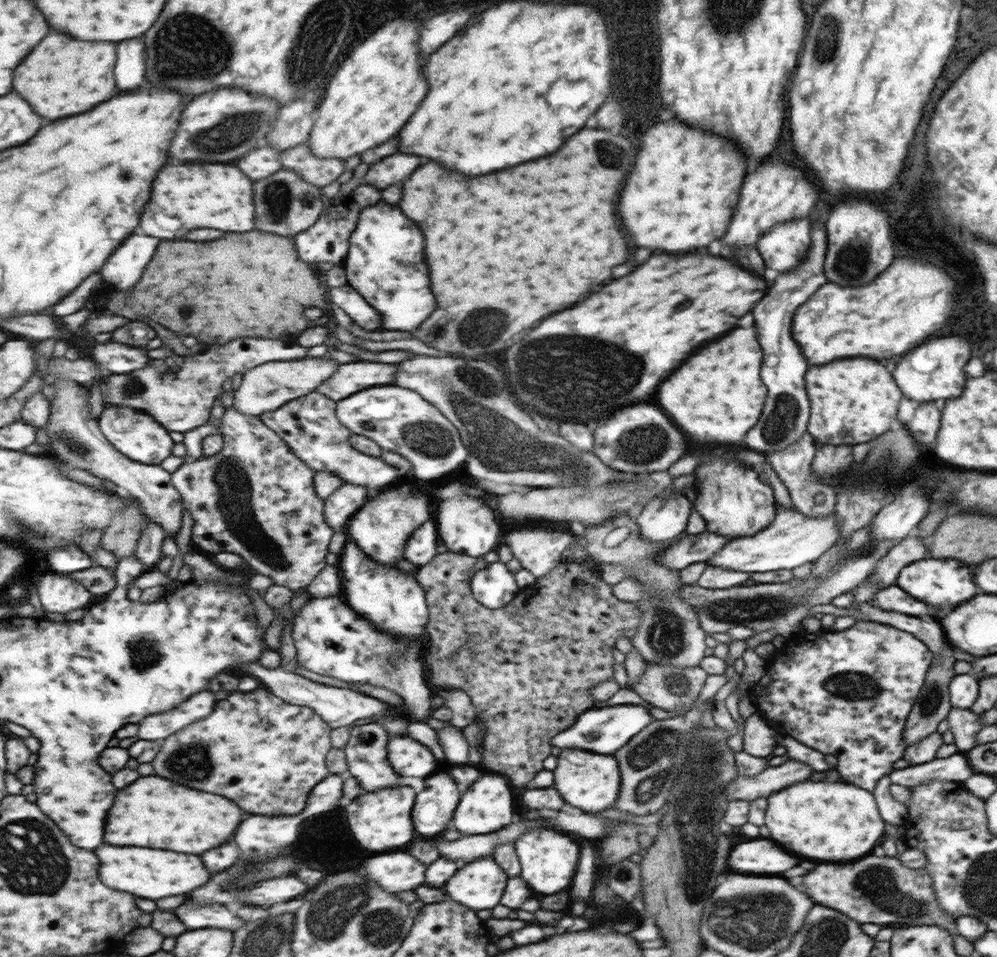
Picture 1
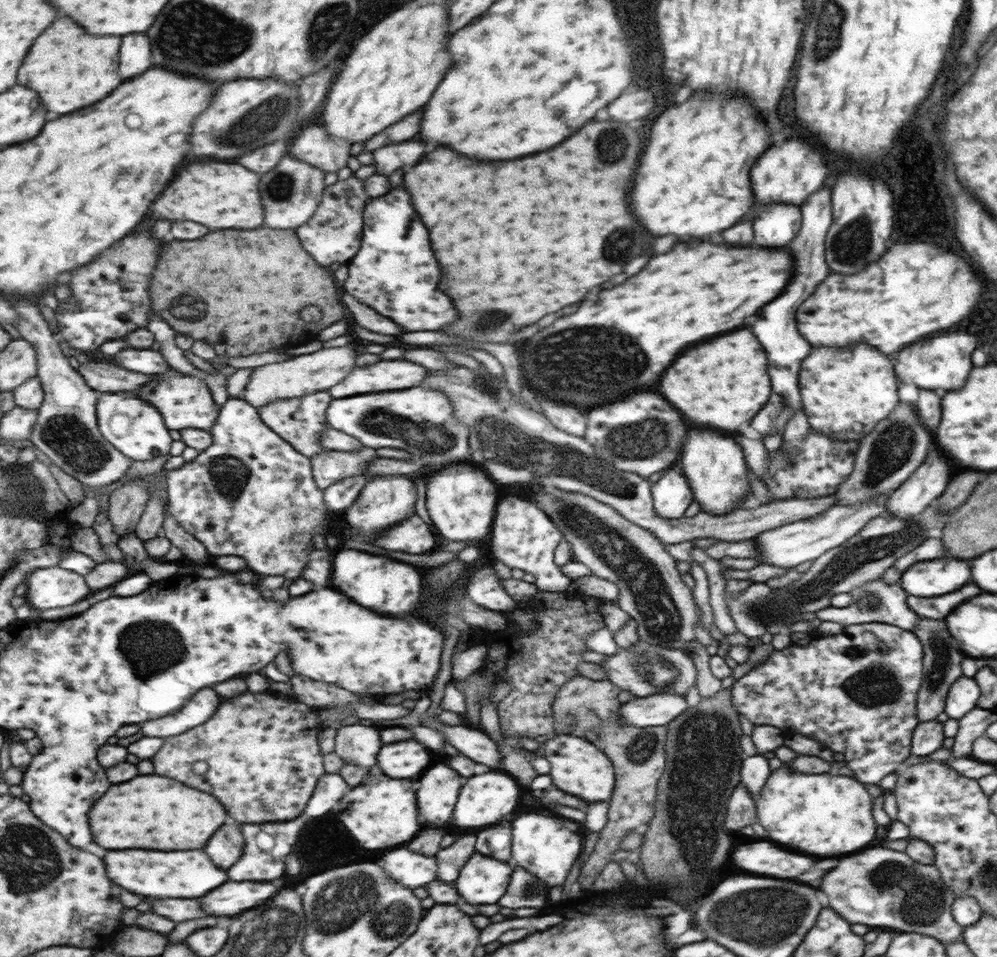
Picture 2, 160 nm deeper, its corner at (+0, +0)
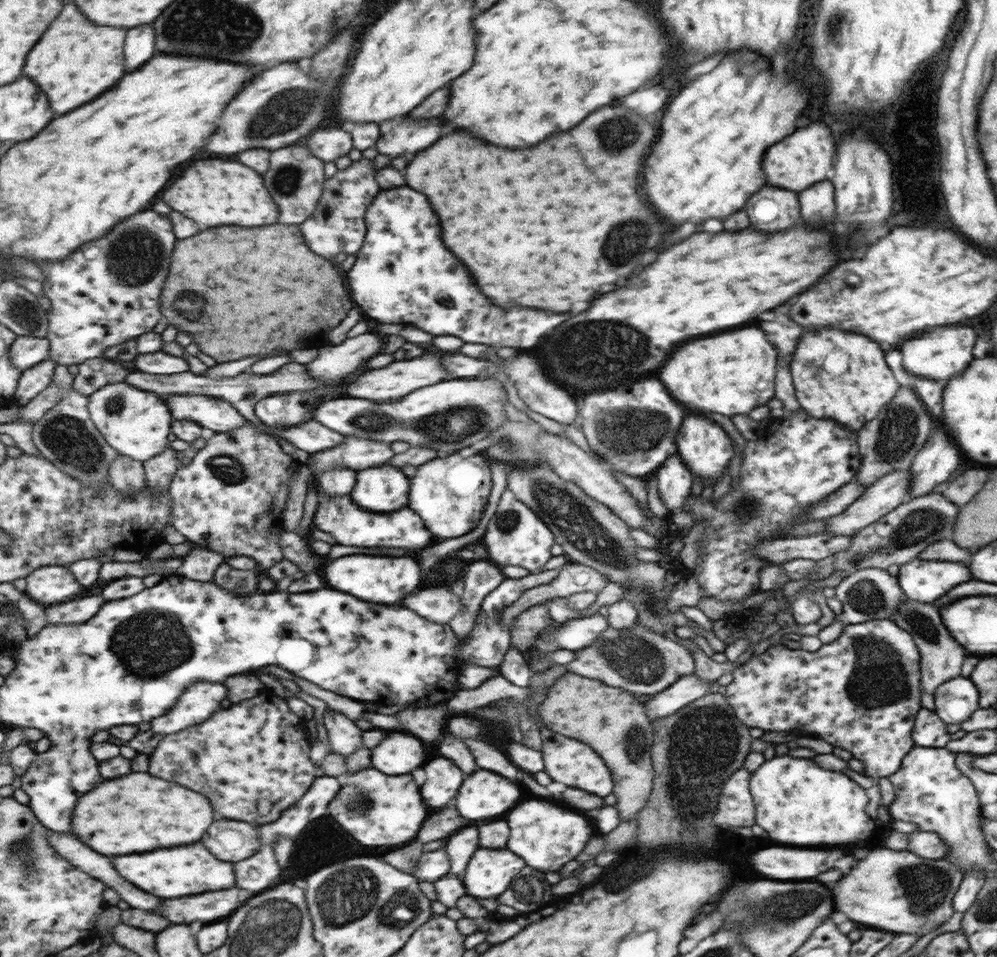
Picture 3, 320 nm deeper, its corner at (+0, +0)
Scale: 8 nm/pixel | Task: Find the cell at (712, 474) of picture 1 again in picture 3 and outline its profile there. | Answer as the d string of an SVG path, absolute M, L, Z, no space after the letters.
M687 416L687 420L683 420L683 432L679 432L679 448L678 455L687 465L687 470L691 476L701 478L709 478L713 484L716 484L721 470L724 471L725 464L729 462L729 458L733 454L731 450L731 440L727 438L727 434L713 422L709 422L703 416Z

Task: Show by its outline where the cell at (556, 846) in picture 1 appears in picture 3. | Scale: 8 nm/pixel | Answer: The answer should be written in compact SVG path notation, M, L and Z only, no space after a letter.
M527 800L519 804L511 810L507 822L511 826L509 848L513 852L519 852L519 856L527 860L527 866L539 872L559 870L565 862L573 860L581 852L587 838L593 834L593 826L583 816L541 800Z

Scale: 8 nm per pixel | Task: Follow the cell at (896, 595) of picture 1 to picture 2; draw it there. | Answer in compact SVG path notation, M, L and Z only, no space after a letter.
M967 584L967 588L961 588L959 592L951 592L939 598L913 598L907 596L907 604L909 608L917 614L917 616L925 616L931 620L941 620L949 614L949 610L953 610L953 606L961 604L963 600L977 596L981 590L975 584Z

